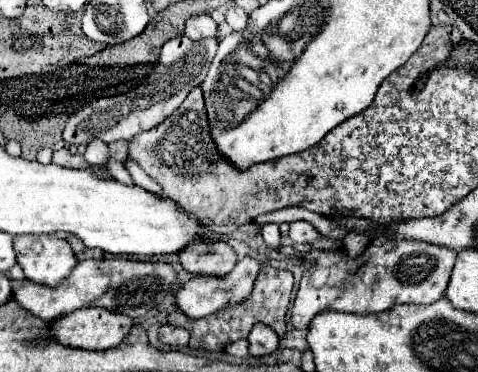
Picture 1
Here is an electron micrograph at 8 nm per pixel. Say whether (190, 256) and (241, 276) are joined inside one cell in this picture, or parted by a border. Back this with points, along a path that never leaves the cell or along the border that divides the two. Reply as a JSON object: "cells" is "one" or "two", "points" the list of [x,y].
{"cells":"two","points":[[193,275],[224,278],[225,276],[227,276],[227,274],[230,274],[233,271],[235,264],[238,262]]}

